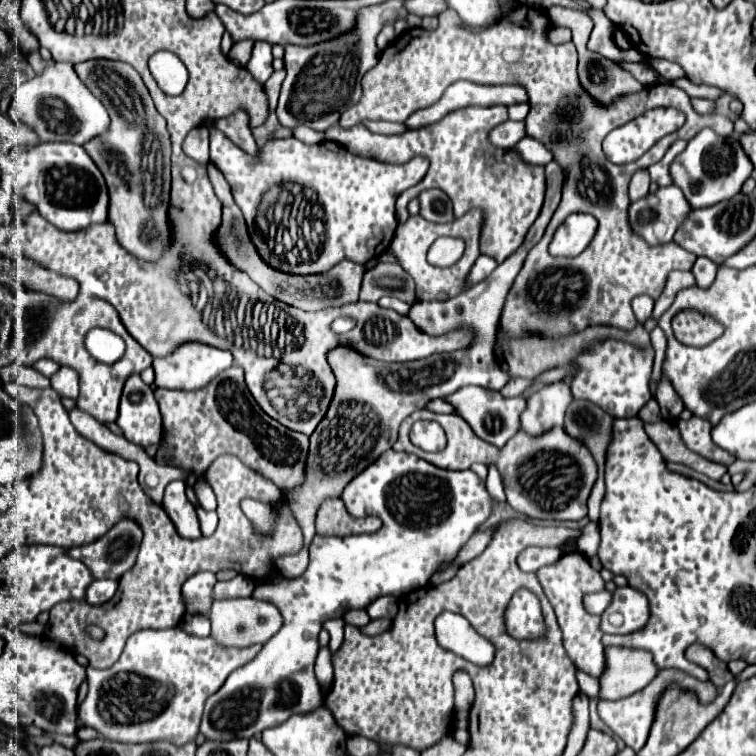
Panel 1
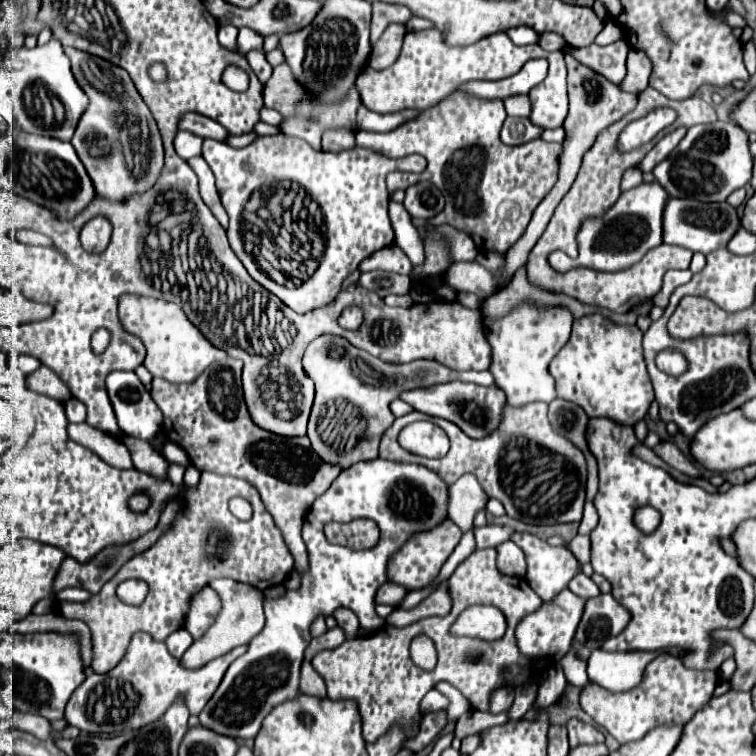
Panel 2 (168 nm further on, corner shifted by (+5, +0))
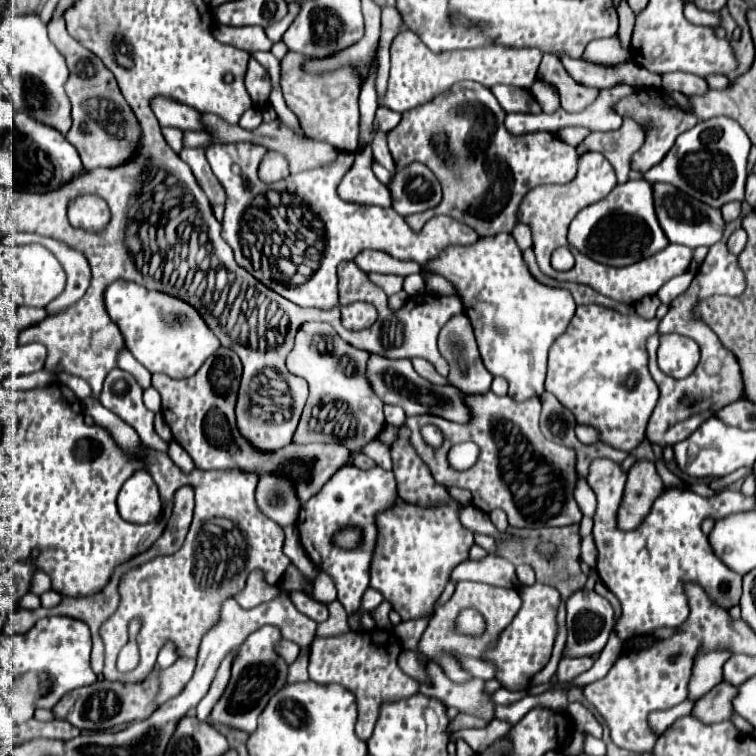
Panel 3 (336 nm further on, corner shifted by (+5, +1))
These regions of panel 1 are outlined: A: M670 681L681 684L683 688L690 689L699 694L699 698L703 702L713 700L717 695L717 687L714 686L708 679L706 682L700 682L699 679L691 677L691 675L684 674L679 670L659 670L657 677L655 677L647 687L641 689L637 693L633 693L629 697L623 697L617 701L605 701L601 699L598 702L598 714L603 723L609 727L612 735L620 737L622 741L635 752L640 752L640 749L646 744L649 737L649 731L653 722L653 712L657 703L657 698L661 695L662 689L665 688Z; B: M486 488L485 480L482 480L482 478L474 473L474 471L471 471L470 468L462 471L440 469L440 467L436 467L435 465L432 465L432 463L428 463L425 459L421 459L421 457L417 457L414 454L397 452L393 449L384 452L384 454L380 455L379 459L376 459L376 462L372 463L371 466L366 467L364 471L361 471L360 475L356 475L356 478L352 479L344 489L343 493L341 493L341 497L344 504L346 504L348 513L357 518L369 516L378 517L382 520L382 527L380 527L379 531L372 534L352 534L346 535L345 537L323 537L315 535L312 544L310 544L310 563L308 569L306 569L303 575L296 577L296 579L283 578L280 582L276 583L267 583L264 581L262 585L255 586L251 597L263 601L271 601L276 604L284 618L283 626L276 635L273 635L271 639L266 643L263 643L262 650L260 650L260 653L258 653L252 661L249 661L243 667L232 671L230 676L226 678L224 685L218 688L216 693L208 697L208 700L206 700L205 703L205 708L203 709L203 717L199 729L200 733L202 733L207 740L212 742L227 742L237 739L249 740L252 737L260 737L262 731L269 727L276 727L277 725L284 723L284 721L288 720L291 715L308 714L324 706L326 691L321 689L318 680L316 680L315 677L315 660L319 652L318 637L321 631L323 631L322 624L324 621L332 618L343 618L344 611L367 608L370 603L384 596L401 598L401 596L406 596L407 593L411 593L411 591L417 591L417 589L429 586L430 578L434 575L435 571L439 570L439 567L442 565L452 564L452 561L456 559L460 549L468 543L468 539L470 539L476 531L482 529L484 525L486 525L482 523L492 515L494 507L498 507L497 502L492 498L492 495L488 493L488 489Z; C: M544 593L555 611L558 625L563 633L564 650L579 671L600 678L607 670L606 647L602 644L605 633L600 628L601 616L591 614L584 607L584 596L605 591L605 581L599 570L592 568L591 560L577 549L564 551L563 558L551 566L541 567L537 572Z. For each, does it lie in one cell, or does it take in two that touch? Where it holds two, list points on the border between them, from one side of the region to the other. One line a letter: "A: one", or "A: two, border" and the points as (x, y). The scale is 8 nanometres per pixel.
A: one
B: one
C: one

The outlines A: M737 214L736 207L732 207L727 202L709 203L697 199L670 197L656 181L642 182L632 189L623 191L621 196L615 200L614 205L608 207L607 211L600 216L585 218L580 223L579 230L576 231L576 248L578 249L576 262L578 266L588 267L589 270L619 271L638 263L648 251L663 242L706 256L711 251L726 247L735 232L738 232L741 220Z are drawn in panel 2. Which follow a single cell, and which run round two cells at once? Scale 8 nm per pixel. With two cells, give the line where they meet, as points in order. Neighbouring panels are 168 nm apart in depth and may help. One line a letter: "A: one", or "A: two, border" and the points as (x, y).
A: two, border (670, 197), (663, 207), (661, 217), (663, 241)

